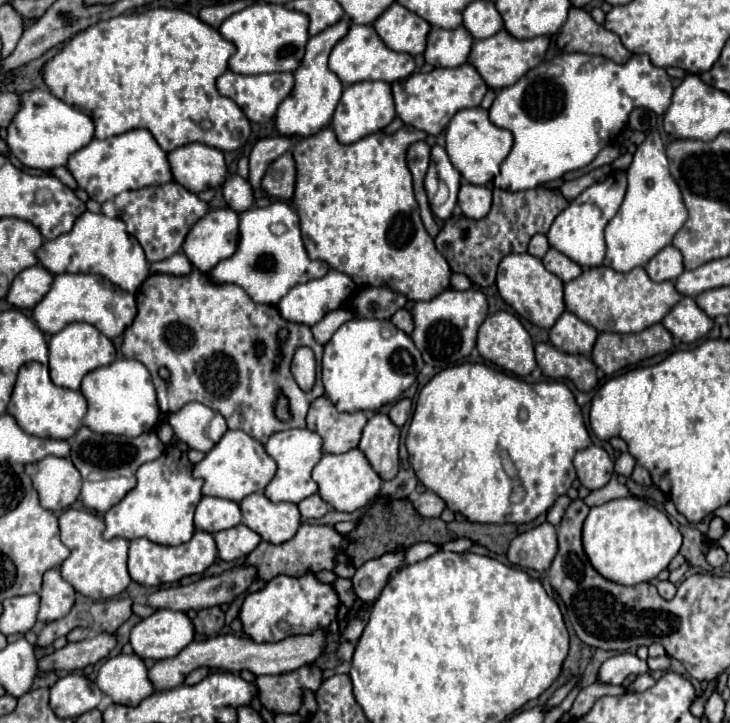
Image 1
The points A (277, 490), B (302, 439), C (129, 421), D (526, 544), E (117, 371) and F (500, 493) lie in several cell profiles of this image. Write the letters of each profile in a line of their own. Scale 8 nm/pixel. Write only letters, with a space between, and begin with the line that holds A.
A B
C E
D
F

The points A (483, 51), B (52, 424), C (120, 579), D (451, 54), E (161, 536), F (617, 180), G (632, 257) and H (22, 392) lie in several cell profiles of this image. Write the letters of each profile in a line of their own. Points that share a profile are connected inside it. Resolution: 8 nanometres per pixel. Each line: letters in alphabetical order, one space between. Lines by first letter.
A
B H
C
D
E
F
G

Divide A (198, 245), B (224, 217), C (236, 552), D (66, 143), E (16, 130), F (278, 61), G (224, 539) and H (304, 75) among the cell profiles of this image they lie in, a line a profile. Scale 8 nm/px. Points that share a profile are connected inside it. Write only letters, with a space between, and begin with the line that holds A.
A B
C G
D E
F
H

